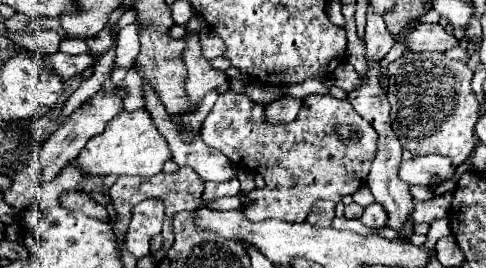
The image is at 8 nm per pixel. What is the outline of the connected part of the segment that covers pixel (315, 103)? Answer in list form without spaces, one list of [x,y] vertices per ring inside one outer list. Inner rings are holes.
[[[226,90],[218,96],[214,108],[206,116],[202,124],[202,140],[222,152],[236,168],[262,174],[266,180],[264,190],[250,192],[250,204],[246,210],[248,218],[254,222],[278,218],[284,222],[304,222],[312,204],[316,200],[334,200],[340,202],[344,196],[354,194],[358,188],[366,186],[368,168],[372,164],[372,156],[376,156],[376,130],[368,124],[348,100],[332,98],[330,94],[314,94],[304,98],[302,110],[292,124],[264,124],[264,104],[256,104],[246,94],[238,94],[234,90]]]

